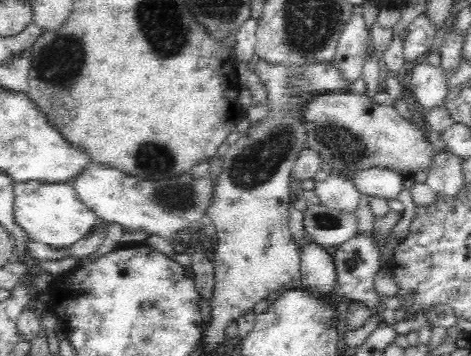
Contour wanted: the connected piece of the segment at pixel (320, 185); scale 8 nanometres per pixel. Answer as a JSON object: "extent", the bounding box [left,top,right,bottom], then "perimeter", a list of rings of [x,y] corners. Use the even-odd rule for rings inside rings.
{"extent":[314,173,361,210],"perimeter":[[[328,173],[326,179],[315,182],[314,190],[322,205],[341,210],[358,209],[361,193],[350,177]]]}

